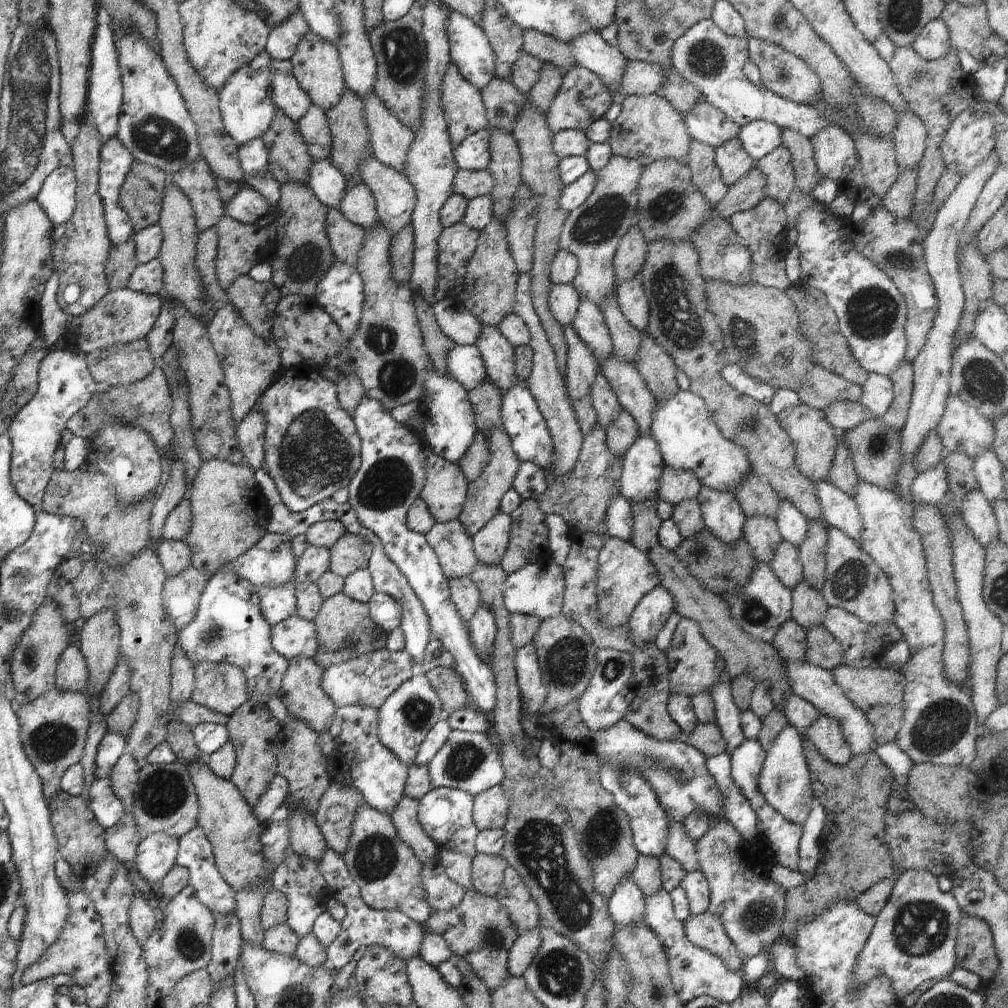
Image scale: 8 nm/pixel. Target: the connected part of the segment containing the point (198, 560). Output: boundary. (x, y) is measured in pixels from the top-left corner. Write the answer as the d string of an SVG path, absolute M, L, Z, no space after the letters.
M218 459L203 461L191 480L187 497L191 504L192 526L184 542L191 552L191 565L202 571L202 574L211 576L216 573L224 563L235 561L267 533L270 509L256 482L255 471L246 462L235 465Z

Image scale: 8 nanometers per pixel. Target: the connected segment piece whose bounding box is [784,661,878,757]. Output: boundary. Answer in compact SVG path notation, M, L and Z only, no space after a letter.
M804 661L784 664L792 692L815 706L822 715L836 719L841 724L841 731L854 757L875 752L878 744L874 740L874 727L868 722L866 715L842 692L830 671Z

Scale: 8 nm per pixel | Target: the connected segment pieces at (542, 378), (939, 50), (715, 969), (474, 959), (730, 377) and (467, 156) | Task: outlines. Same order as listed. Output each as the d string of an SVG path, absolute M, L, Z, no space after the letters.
M528 273L517 274L517 287L515 305L513 312L516 313L528 327L531 334L529 346L533 350L533 369L530 378L527 380L527 387L538 405L541 415L544 417L548 430L550 431L555 450L555 461L553 466L553 478L557 479L562 475L568 474L576 464L579 452L583 443L583 434L576 420L574 409L572 408L569 396L567 395L566 382L558 372L555 352L548 342L545 330L541 325L539 316L536 314L531 294L531 278Z
M938 17L924 26L911 47L924 60L933 61L951 52L950 39L946 23Z
M666 889L645 897L645 903L644 923L654 931L666 951L672 986L683 1004L702 995L708 995L720 1002L730 1004L747 989L740 972L731 971L719 956L689 941L683 922L675 917L673 902Z
M474 888L467 889L456 908L449 911L434 911L425 922L424 930L442 936L454 957L467 960L474 974L481 978L491 991L510 976L507 965L508 953L519 934L506 908L498 899L480 894Z
M740 364L725 365L721 370L721 375L742 395L752 397L769 406L775 395L775 390L770 385L746 374L741 368Z
M490 126L465 138L453 149L455 161L460 169L484 170L490 164L489 138Z

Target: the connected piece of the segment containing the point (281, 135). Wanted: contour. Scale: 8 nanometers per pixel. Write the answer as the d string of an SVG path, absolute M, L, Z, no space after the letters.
M277 108L270 128L262 138L268 149L270 174L281 185L291 182L306 185L314 160L297 123Z

